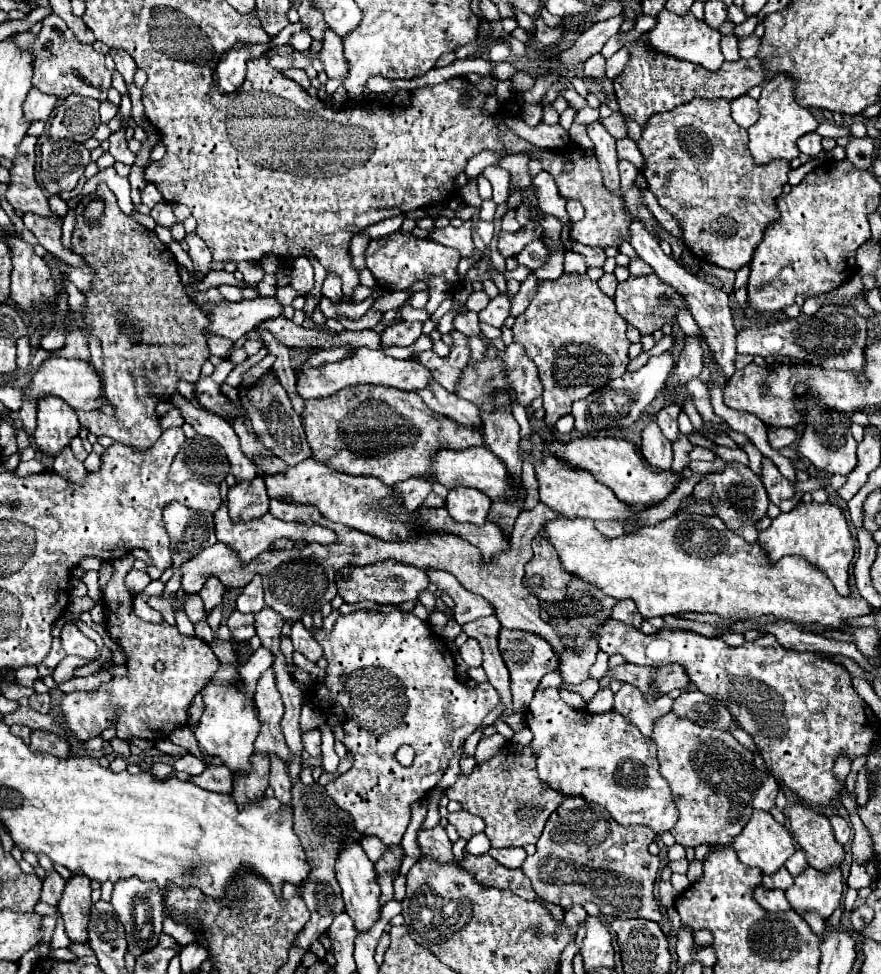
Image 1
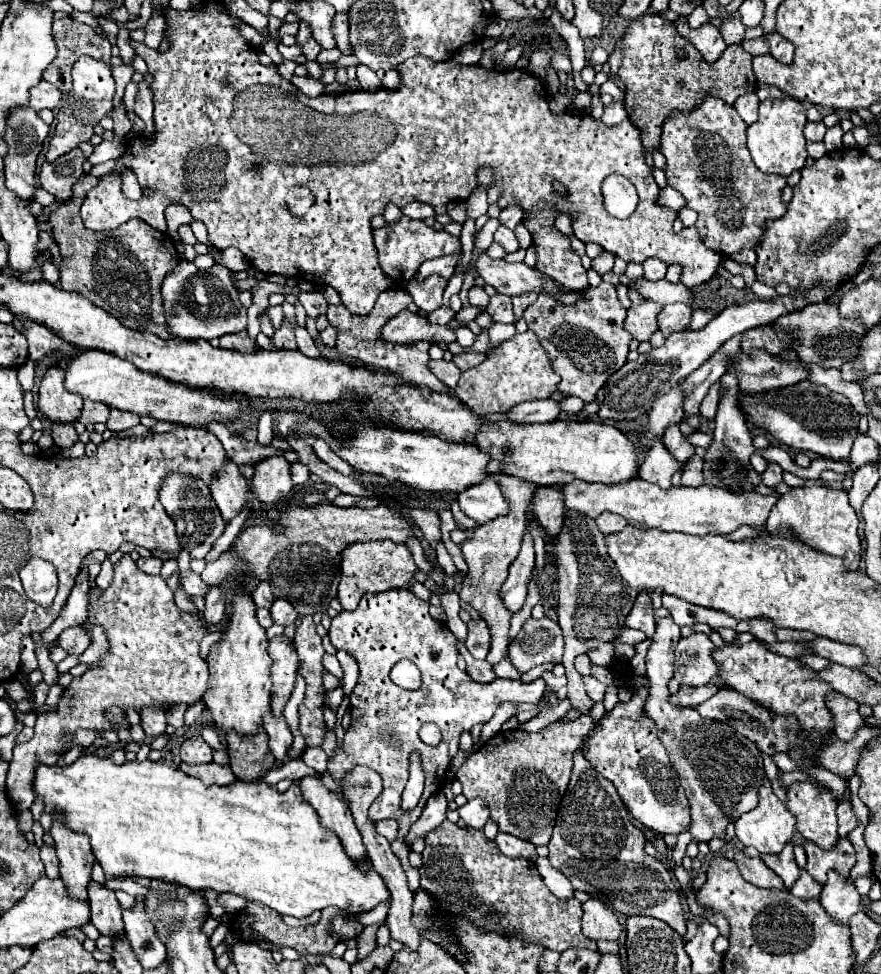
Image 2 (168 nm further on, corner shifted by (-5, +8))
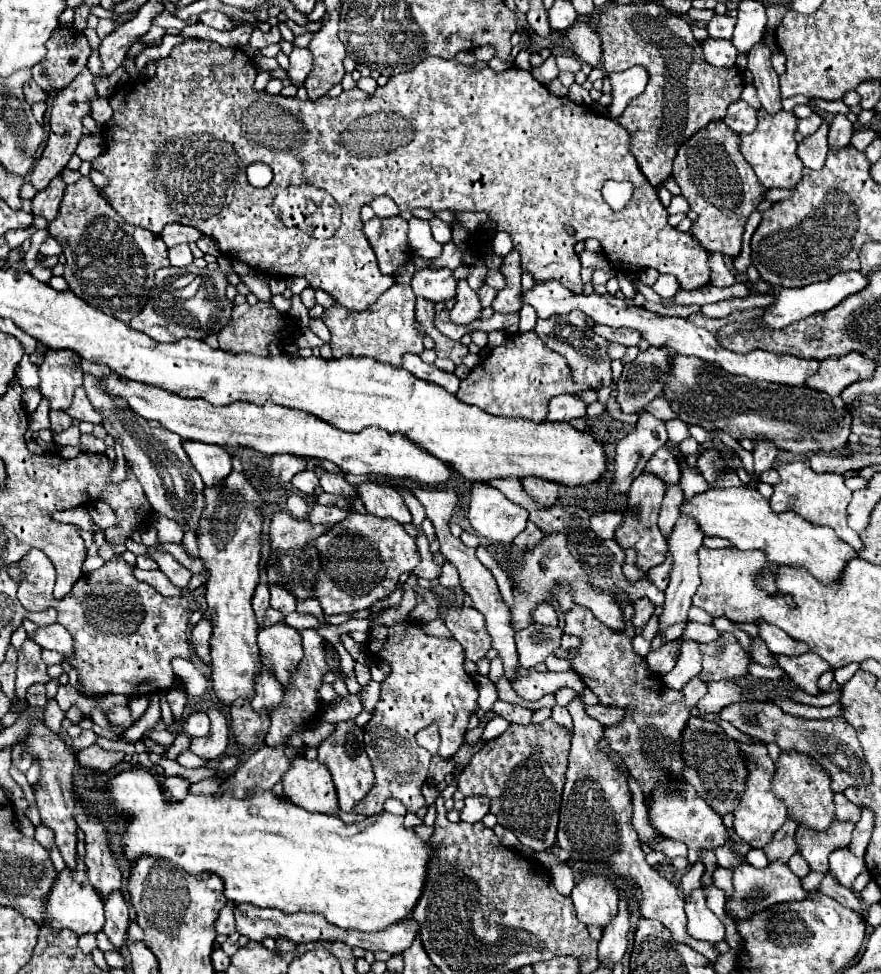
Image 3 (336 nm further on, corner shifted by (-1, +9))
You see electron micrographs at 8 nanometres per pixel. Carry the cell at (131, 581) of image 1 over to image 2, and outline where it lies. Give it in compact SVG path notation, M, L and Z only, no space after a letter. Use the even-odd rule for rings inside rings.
M138 558L136 564L146 574L160 574L160 568L162 568L162 560L160 558Z

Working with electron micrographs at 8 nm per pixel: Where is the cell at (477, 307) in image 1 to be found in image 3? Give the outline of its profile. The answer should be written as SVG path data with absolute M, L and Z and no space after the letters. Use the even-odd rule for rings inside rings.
M422 269L416 271L410 287L416 297L424 297L432 303L448 301L456 295L456 281L450 269Z

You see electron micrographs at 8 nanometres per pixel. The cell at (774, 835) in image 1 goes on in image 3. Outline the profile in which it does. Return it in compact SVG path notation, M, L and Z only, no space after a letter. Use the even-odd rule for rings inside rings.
M740 743L742 747L742 755L746 755L746 765L750 767L750 775L746 779L746 791L742 795L742 803L740 807L734 811L734 831L736 835L746 841L750 847L756 847L756 849L762 849L766 847L774 833L782 827L782 823L786 821L788 817L788 809L786 805L776 799L776 795L772 793L772 779L774 779L774 763L772 759L768 757L768 751L766 751L766 745L764 743L754 743L754 745L746 745L746 743Z

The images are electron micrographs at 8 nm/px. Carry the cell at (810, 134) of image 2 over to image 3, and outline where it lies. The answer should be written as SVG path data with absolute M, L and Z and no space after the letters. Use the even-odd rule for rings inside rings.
M812 113L810 117L798 121L798 133L802 133L804 137L810 137L820 127L820 123L822 123L822 117L818 117L816 113Z

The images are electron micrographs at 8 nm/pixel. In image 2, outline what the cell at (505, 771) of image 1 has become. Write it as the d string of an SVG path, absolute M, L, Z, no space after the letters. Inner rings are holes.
M580 716L570 722L550 724L536 734L524 730L498 732L458 770L456 778L462 782L464 796L468 800L482 798L502 832L528 840L534 846L546 846L552 836L558 804L570 782L572 754L582 746L582 738L592 726L594 720L590 716Z

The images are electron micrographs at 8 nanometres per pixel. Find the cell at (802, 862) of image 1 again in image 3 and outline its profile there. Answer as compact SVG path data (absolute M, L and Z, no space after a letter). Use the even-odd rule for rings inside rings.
M794 853L794 855L790 857L788 867L790 867L790 869L792 869L792 873L794 873L794 875L798 875L798 877L804 877L804 875L808 875L808 873L810 873L810 867L806 867L806 861L804 861L798 853Z

